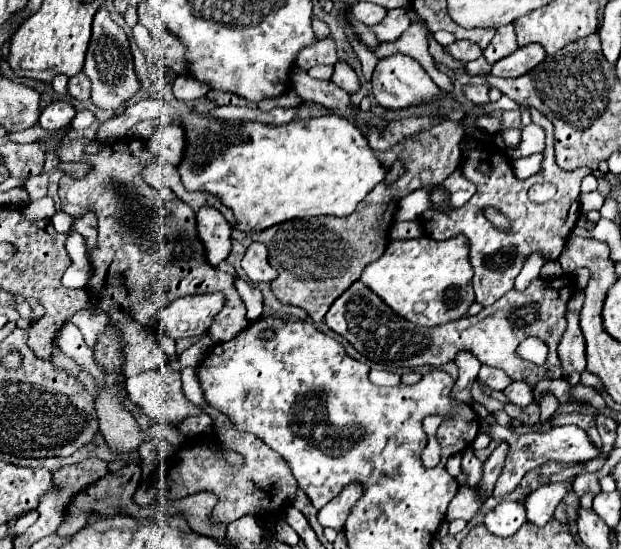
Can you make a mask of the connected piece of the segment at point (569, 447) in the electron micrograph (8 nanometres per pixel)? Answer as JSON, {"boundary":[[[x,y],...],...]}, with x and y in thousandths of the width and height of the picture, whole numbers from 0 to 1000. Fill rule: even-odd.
{"boundary":[[[784,758],[781,765],[775,765],[775,783],[784,787],[791,798],[810,798],[816,809],[820,809],[820,827],[816,827],[816,838],[813,838],[813,852],[810,852],[810,863],[807,871],[800,874],[797,882],[797,893],[794,893],[794,907],[813,907],[816,900],[823,900],[839,871],[858,856],[858,852],[868,852],[871,845],[878,845],[881,838],[897,838],[897,842],[939,842],[939,838],[955,838],[968,827],[968,816],[961,816],[945,787],[932,776],[900,776],[900,780],[887,780],[874,791],[865,791],[865,787],[855,787],[855,791],[826,791],[820,780],[800,772],[800,765],[794,758]]]}

